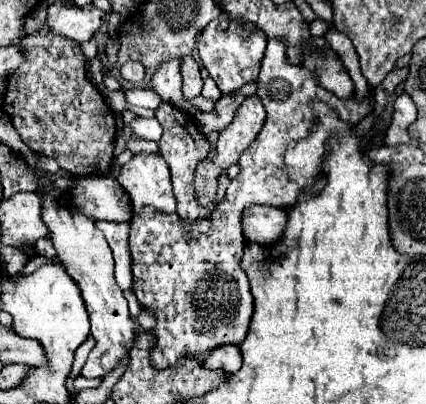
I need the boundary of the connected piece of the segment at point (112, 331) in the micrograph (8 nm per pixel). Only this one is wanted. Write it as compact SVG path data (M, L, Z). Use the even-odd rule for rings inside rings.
M27 161L25 165L39 179L37 195L41 197L41 203L43 203L41 219L45 221L49 229L49 239L53 241L53 247L57 249L57 259L65 265L65 271L69 273L69 277L77 281L77 287L81 289L81 297L85 301L85 309L89 313L91 335L95 337L95 347L91 349L81 375L87 379L105 377L125 355L129 355L133 341L135 341L135 321L131 319L123 291L119 289L113 277L111 249L103 233L95 227L95 219L85 217L75 205L67 201L67 195L71 193L67 187L55 187L49 181L51 173L41 169L39 165L29 165Z

